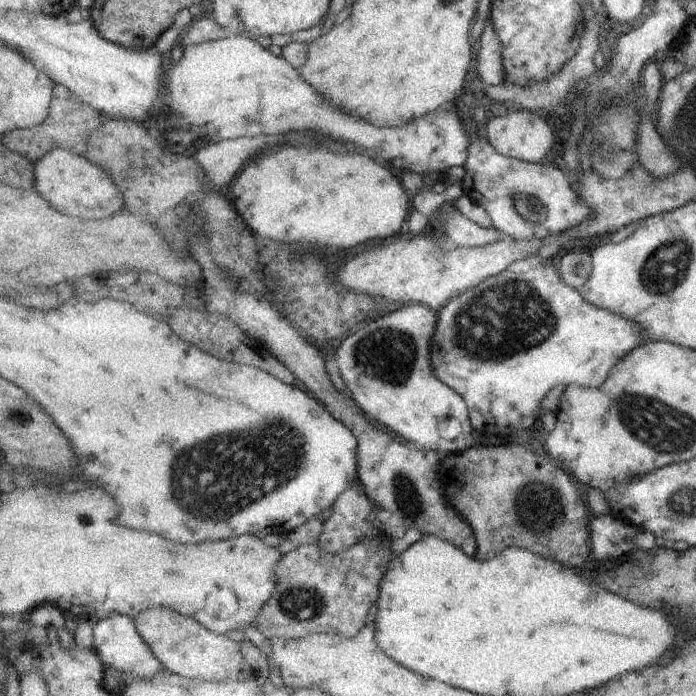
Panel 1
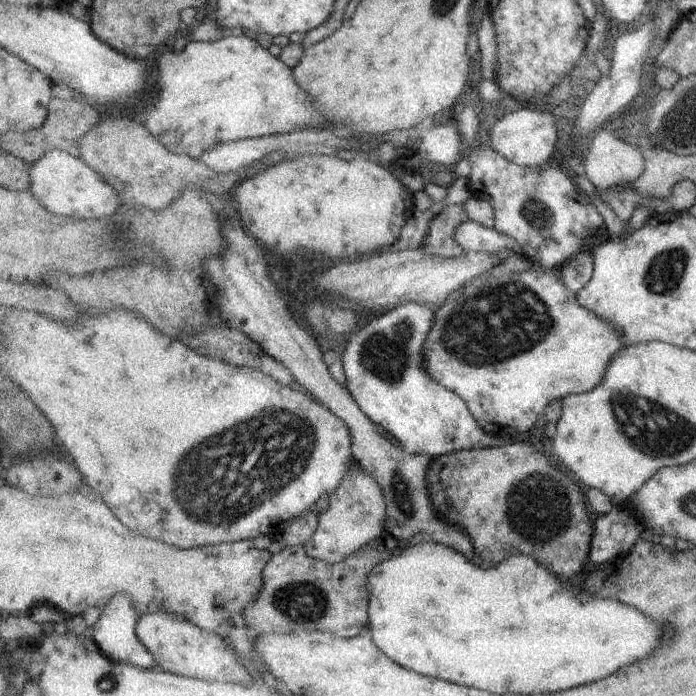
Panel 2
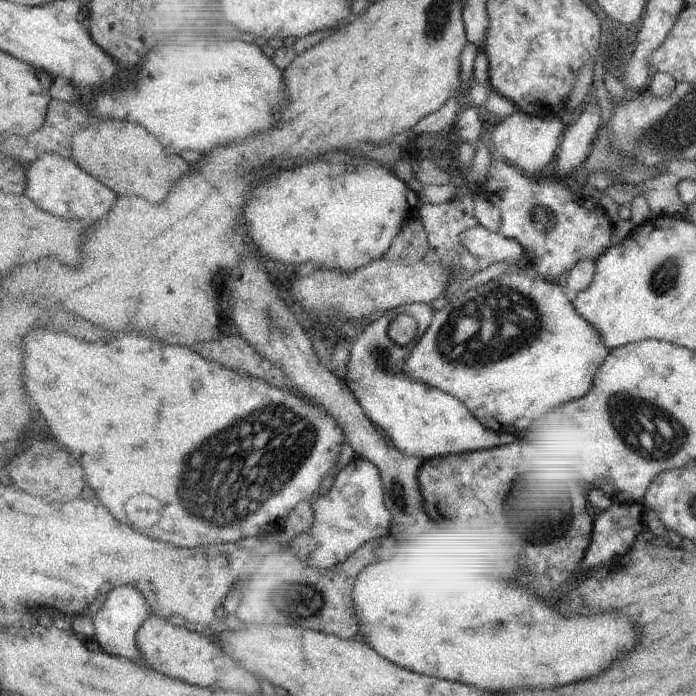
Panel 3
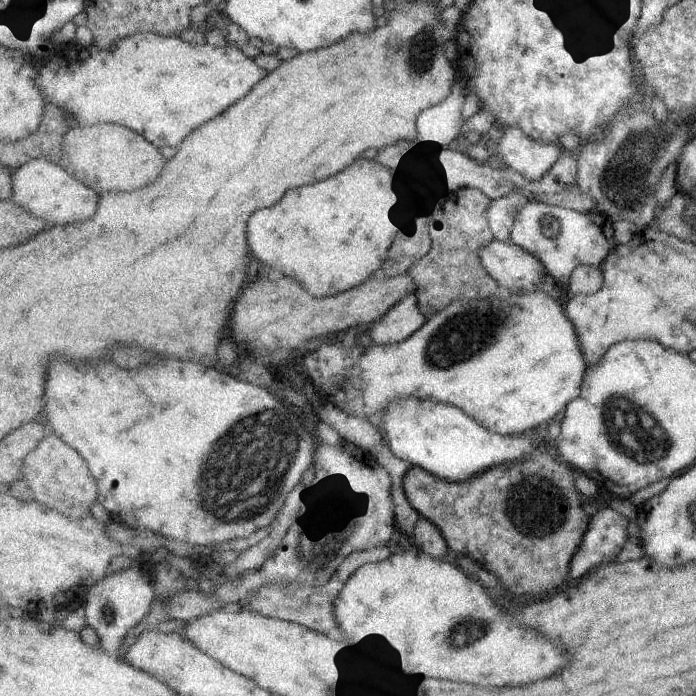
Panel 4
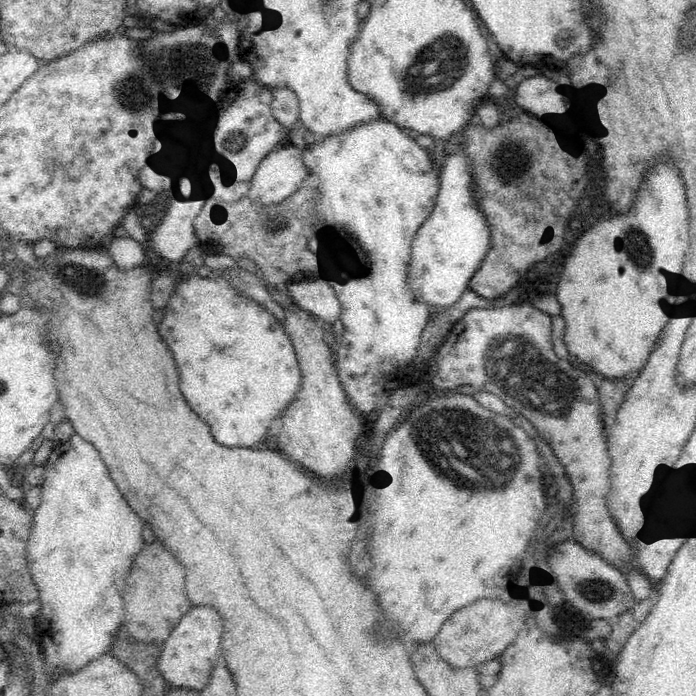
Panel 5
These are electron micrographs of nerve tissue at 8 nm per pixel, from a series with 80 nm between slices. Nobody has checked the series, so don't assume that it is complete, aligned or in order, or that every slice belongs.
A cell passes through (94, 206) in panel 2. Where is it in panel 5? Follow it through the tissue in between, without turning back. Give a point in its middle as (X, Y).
(186, 658)

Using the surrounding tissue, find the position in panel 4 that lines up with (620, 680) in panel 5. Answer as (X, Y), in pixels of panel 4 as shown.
(21, 625)

